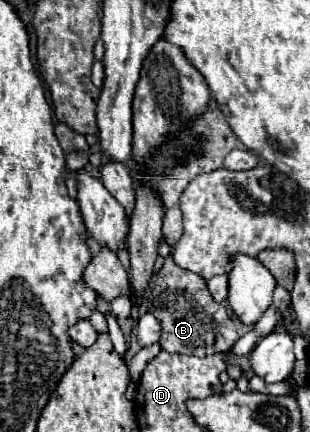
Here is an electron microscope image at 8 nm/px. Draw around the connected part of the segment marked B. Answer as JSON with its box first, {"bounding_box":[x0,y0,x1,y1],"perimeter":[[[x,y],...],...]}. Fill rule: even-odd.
{"bounding_box":[145,255,237,357],"perimeter":[[[171,255],[165,257],[161,271],[153,277],[145,301],[147,301],[147,311],[155,315],[155,319],[161,323],[159,345],[167,353],[207,357],[209,341],[211,341],[211,355],[219,351],[229,351],[237,341],[237,331],[231,317],[227,315],[223,305],[217,305],[213,301],[205,279],[175,265]]]}

